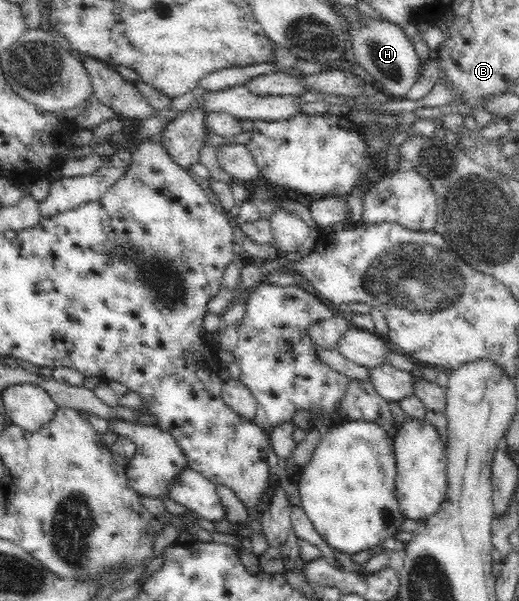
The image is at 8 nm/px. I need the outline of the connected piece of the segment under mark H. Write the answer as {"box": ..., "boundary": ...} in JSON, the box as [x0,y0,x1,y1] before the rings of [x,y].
{"box":[345,17,425,98],"boundary":[[[364,17],[363,26],[355,28],[349,23],[345,23],[347,36],[350,37],[353,52],[357,58],[360,66],[363,66],[371,76],[379,84],[383,84],[383,88],[389,92],[390,97],[405,98],[407,93],[411,90],[411,86],[415,84],[415,78],[419,76],[419,68],[424,66],[425,62],[421,62],[413,45],[411,45],[411,38],[407,38],[403,31],[403,26],[395,25],[387,19],[382,21],[375,21]]]}

